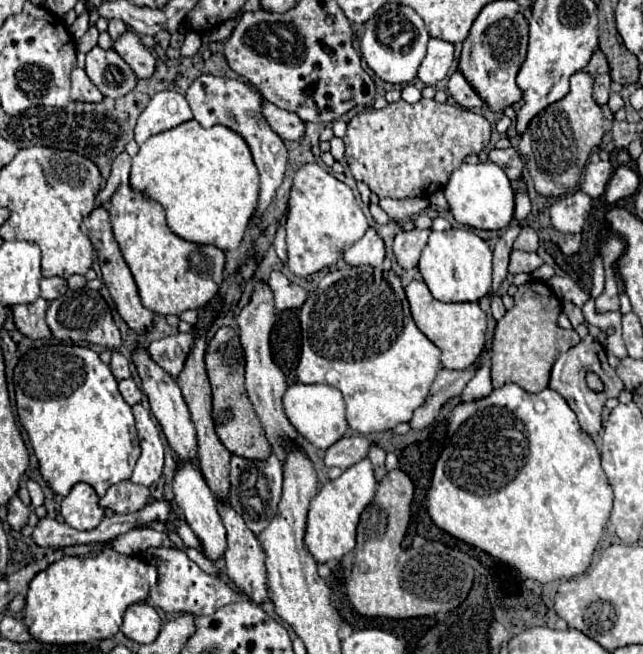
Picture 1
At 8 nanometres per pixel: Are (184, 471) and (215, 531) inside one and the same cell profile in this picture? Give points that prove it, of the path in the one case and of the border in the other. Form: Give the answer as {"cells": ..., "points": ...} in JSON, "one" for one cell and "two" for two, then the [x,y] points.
{"cells":"one","points":[[194,501],[214,518]]}

